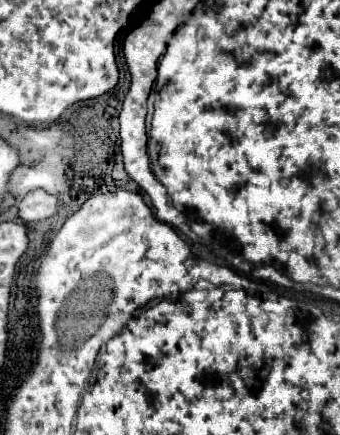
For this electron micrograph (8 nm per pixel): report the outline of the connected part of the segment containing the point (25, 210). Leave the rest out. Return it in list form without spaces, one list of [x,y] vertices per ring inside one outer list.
[[[33,191],[27,193],[25,199],[19,203],[19,217],[25,219],[25,223],[31,221],[43,221],[47,217],[53,217],[61,207],[61,199],[55,195],[49,195],[45,191]]]

